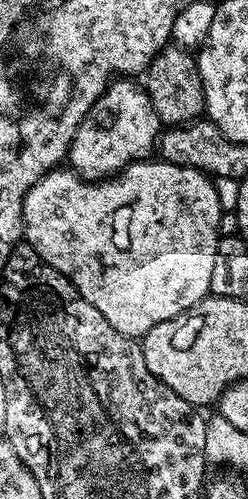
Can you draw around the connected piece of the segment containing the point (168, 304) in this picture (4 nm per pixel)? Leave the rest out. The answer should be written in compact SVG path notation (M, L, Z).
M161 158L137 160L136 163L117 172L115 176L95 182L83 180L81 176L71 170L60 171L64 170L47 172L26 194L23 239L44 259L44 263L54 270L58 270L75 286L78 295L86 298L86 302L90 302L90 306L94 306L94 310L98 310L98 314L102 314L102 318L106 318L106 322L110 322L110 326L114 326L114 330L118 330L118 334L129 338L143 338L150 330L154 330L154 326L158 326L158 322L166 322L170 318L190 310L199 300L203 300L211 293L210 274L214 274L214 258L216 257L216 247L220 241L219 218L222 213L212 176L200 172L198 169L168 164Z

